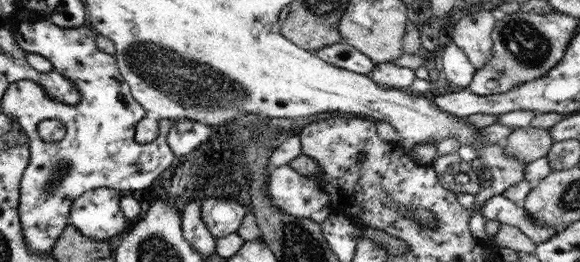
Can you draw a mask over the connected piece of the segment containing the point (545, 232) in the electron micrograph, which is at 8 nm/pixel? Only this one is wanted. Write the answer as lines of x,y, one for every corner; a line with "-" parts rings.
502,194
490,197
490,199
484,203
481,211
487,220
492,219
492,221
499,221
499,223
506,223
508,226
520,229
520,231
530,237
536,245
542,243
542,241
548,241
550,237
554,237
554,235
559,233
563,228
554,228
554,226
540,224
536,218
532,218
532,216
523,209
520,203
517,204

